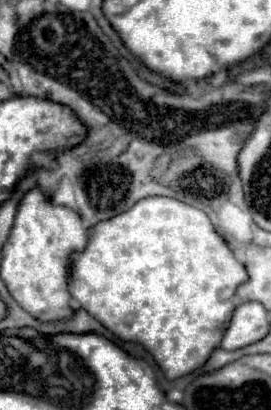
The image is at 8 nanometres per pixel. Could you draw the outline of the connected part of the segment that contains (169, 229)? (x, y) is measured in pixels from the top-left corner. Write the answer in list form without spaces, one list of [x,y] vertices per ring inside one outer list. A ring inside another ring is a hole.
[[[165,196],[143,198],[125,214],[97,224],[87,248],[81,254],[73,254],[71,260],[69,292],[73,300],[119,340],[143,346],[167,380],[177,380],[205,366],[211,352],[221,344],[225,326],[229,326],[237,288],[249,280],[245,266],[213,230],[209,216],[199,208]]]

